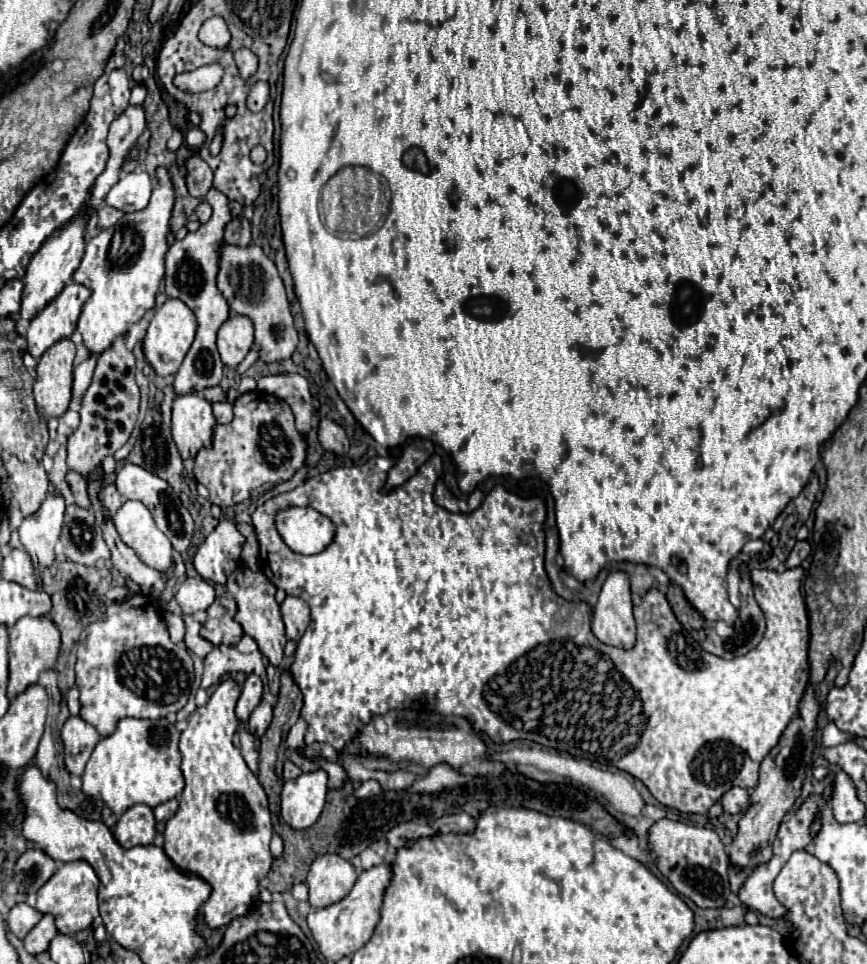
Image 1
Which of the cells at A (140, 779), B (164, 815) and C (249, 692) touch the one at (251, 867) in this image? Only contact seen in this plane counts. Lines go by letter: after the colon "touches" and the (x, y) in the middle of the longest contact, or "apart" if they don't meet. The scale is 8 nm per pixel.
A: touches (180, 765)
B: touches (171, 816)
C: touches (236, 703)

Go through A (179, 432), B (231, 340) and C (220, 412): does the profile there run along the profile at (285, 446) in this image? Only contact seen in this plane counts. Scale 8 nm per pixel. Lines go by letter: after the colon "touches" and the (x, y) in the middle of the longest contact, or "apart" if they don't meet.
A: touches (211, 442)
B: apart
C: touches (231, 420)

